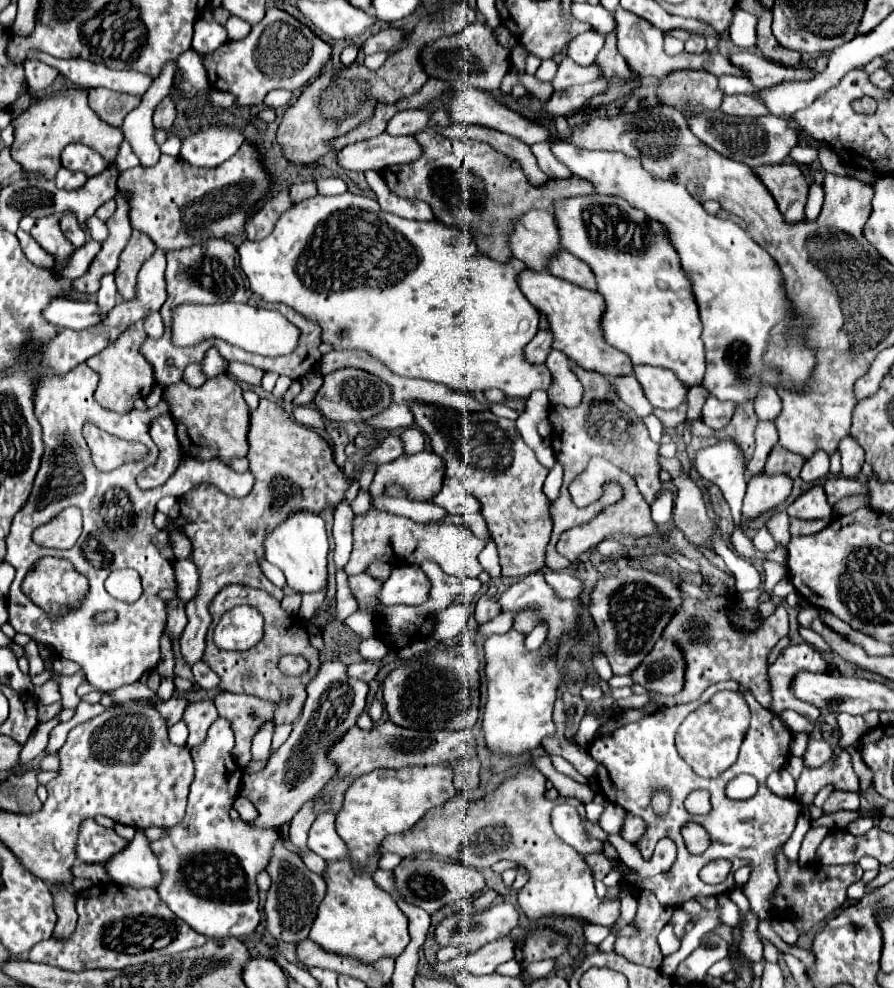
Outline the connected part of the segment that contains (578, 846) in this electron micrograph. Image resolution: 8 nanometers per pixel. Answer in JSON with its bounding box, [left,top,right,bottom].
[551,804,601,855]

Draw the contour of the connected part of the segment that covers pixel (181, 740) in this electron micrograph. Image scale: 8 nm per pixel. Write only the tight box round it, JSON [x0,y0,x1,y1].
[168,722,188,746]

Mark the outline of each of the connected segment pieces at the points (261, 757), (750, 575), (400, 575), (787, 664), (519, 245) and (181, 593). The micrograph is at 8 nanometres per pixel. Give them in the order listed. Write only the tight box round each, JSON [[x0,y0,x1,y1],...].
[[252,724,274,762],[713,536,762,592],[380,566,430,606],[768,642,828,720],[512,210,560,272],[176,560,198,602]]

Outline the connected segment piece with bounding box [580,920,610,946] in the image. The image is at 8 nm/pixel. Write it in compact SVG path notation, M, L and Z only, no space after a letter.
M580 920L580 922L586 926L586 940L588 940L590 944L594 944L594 946L598 946L598 944L610 934L610 930L604 928L604 926L590 924L590 922L584 922L584 920Z

